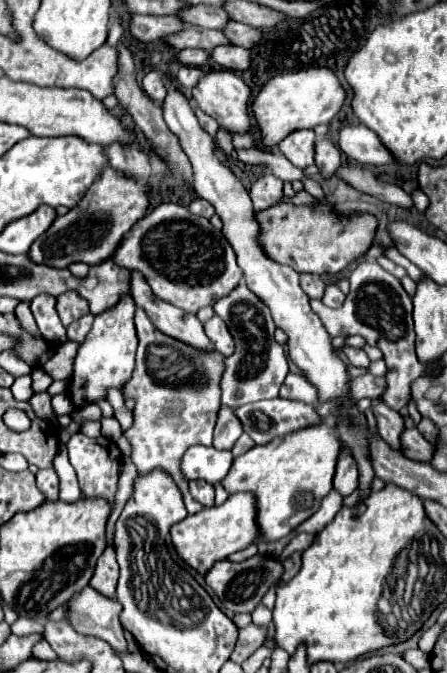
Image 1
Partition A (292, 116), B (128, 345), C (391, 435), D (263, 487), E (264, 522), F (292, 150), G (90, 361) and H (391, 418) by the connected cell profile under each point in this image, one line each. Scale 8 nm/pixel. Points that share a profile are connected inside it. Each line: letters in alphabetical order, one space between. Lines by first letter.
A
B G
C H
D E
F

